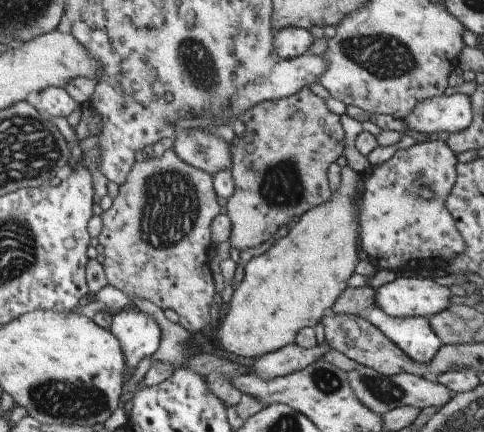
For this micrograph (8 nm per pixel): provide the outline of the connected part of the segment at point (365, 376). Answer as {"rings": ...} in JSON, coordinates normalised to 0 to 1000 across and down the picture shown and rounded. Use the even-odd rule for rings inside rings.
{"rings":[[[750,847],[744,854],[715,861],[715,870],[736,926],[785,963],[798,951],[829,940],[855,942],[864,949],[884,942],[909,947],[936,919],[934,905],[903,884],[899,875],[860,870],[837,861],[798,870]]]}

